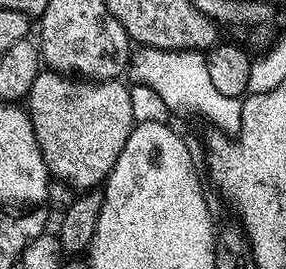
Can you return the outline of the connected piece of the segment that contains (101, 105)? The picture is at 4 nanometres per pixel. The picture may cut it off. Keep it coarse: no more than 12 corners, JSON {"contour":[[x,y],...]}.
{"contour":[[43,69],[25,98],[41,157],[82,193],[135,128],[118,78]]}

